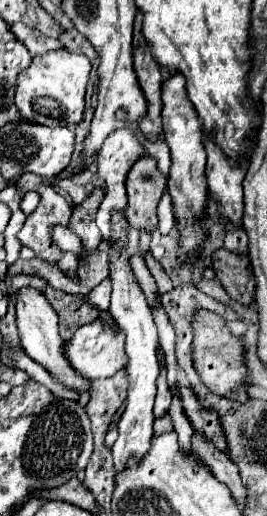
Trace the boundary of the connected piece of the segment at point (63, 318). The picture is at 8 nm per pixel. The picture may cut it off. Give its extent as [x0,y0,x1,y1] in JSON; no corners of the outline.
[44,286,100,340]

